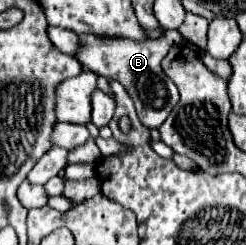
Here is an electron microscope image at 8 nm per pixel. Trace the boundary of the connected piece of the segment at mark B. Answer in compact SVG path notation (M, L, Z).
M165 30L161 38L145 40L145 42L121 40L121 38L109 40L109 38L97 38L91 34L79 34L79 36L81 36L81 48L75 58L83 66L87 66L91 72L119 80L127 88L129 96L133 98L141 124L147 128L159 128L167 120L171 108L179 102L177 86L165 76L161 68L161 60L167 56L173 44L183 42L181 34L177 30Z

